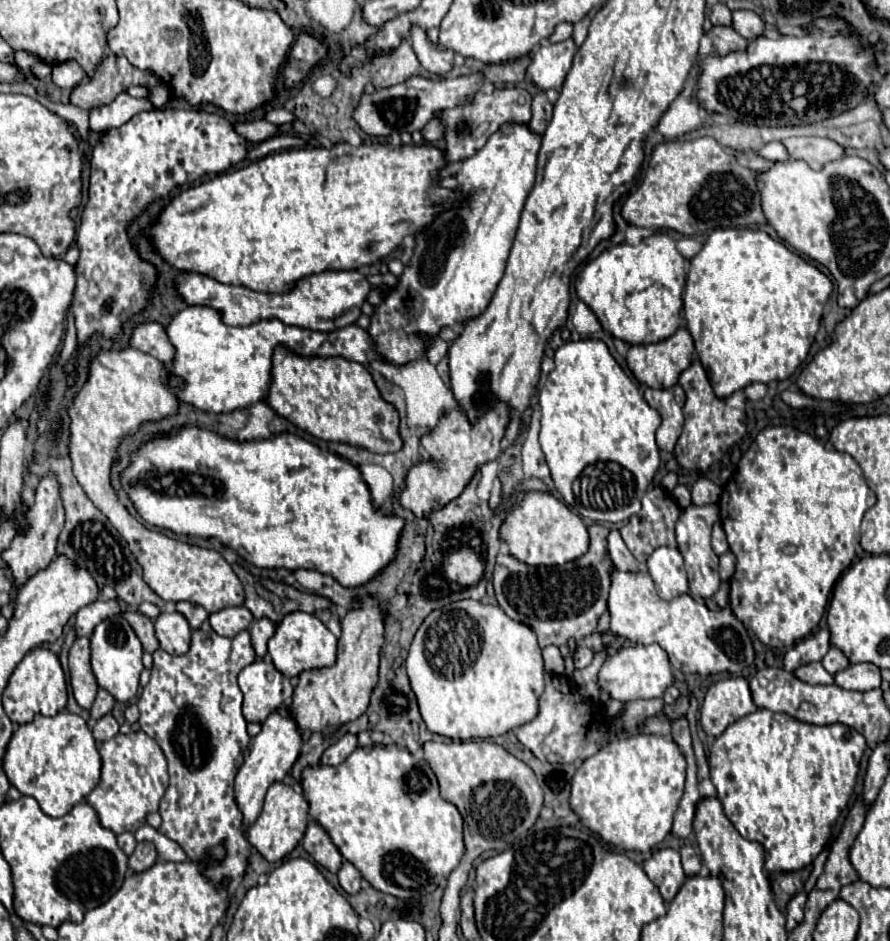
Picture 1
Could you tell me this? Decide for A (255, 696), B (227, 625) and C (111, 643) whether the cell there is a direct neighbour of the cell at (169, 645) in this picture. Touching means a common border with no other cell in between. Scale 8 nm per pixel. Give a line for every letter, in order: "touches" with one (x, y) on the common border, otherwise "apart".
A: apart
B: apart
C: apart

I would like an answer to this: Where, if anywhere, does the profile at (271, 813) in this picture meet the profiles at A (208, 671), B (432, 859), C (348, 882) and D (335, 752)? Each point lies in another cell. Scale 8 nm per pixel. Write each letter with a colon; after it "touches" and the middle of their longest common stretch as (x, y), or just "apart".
A: touches (246, 838)
B: touches (308, 804)
C: apart
D: apart

